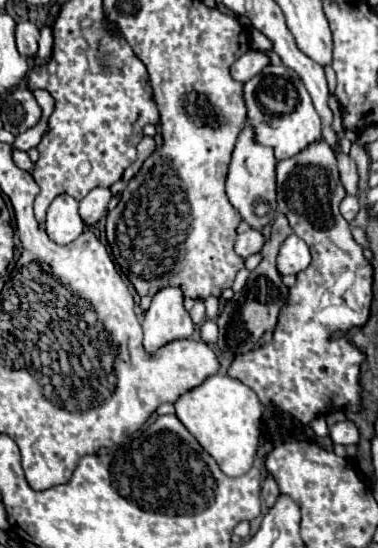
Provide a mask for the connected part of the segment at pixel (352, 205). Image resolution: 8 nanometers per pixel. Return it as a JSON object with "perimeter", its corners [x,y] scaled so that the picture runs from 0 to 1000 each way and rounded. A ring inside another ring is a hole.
{"perimeter":[[[913,358],[907,361],[907,369],[902,369],[902,391],[907,391],[907,398],[918,401],[918,405],[929,405],[939,394],[944,394],[944,387],[950,387],[950,361],[944,358]]]}

